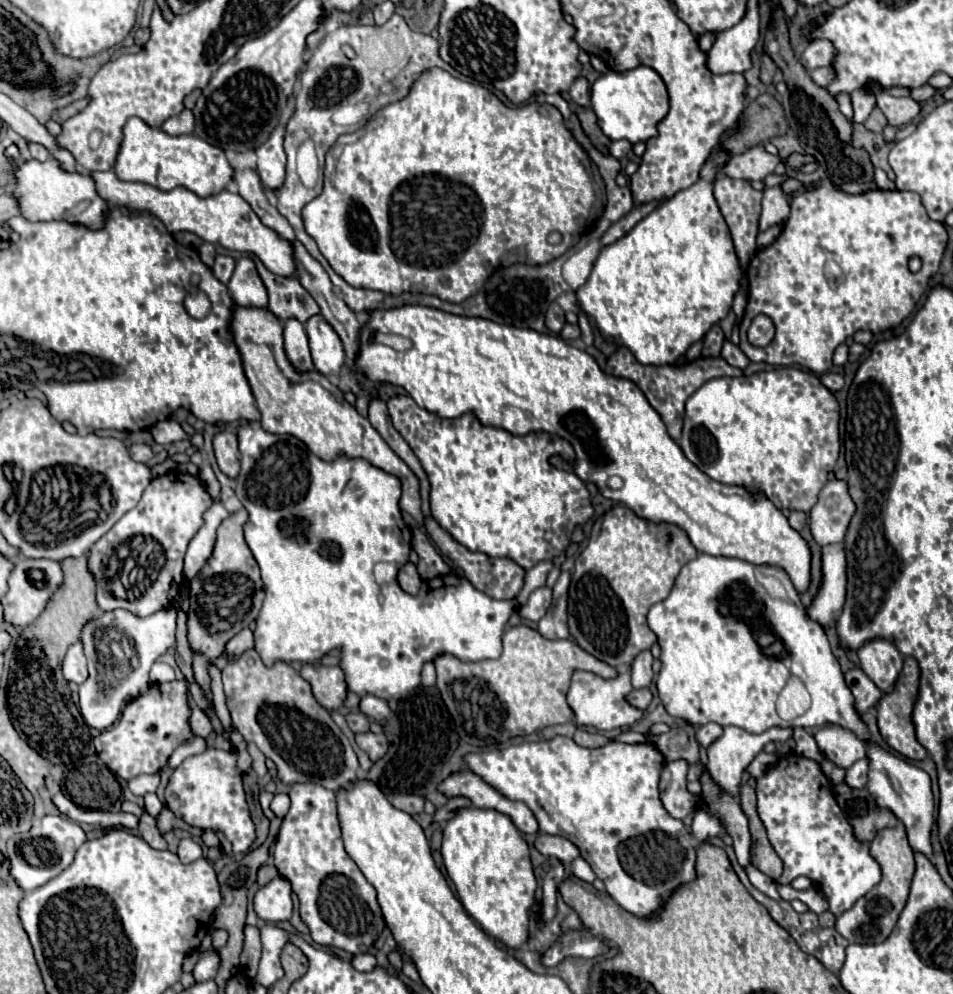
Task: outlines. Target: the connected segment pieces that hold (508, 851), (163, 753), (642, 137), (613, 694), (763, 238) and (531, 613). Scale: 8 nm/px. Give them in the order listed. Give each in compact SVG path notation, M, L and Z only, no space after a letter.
M458 809L442 827L442 857L458 899L468 915L494 939L516 949L528 939L530 907L536 893L528 845L512 819L494 809Z
M188 679L152 683L144 695L132 699L124 707L114 727L104 729L94 739L98 757L108 765L108 769L114 775L128 781L142 773L156 773L166 765L166 759L172 755L172 751L178 745L184 745L186 741L194 737L194 731L188 723L192 715L192 707L188 701L188 689L190 689Z
M644 65L624 73L608 71L600 75L590 87L590 97L600 129L612 141L618 139L626 139L630 143L648 141L650 137L658 135L658 121L668 113L666 85L654 69Z
M576 671L572 675L572 685L568 691L568 705L574 711L576 727L596 727L600 731L612 731L618 727L630 727L642 719L644 711L630 705L626 701L628 693L632 691L630 685L630 671L618 673L614 679L602 679L590 671Z
M773 225L766 231L759 232L757 236L757 250L762 247L767 247L772 244L775 239L780 235L781 229L778 225Z
M540 587L530 595L528 603L518 609L518 613L522 617L530 619L530 621L540 621L546 615L550 603L552 603L552 589L550 587Z

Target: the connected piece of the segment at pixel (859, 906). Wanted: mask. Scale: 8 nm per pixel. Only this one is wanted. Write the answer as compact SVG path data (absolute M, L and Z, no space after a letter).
M904 825L878 831L876 839L870 843L870 853L882 867L882 881L868 895L858 899L852 909L844 911L836 919L836 931L850 943L882 943L882 941L886 941L890 937L890 933L906 905L908 893L910 893L910 881L914 875L914 851L908 845Z

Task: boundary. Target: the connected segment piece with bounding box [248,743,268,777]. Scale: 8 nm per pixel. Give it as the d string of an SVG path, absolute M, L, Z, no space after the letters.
M248 743L248 751L250 751L250 755L252 755L252 767L254 767L254 771L258 773L258 777L264 777L266 775L266 765L264 765L264 755L258 751L258 747L254 745L254 743Z

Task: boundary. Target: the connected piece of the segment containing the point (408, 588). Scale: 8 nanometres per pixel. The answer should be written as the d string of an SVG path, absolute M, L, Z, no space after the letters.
M408 561L406 565L400 567L400 571L398 571L398 583L400 583L400 587L402 587L406 593L410 593L410 595L416 595L416 593L418 593L422 579L420 579L414 563Z

